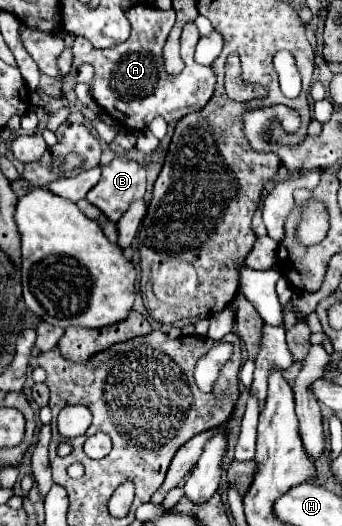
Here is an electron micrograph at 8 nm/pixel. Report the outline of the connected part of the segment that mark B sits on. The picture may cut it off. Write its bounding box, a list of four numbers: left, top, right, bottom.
[86,158,146,222]

